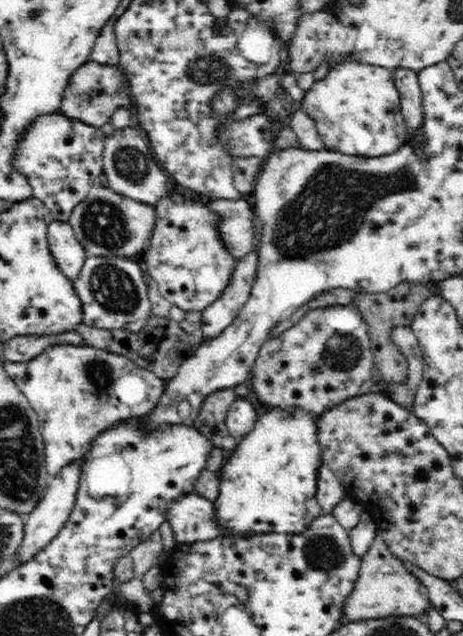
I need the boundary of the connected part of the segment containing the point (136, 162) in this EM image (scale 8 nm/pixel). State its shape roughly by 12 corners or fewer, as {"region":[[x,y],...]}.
{"region":[[133,127],[104,139],[105,187],[155,206],[171,184]]}

